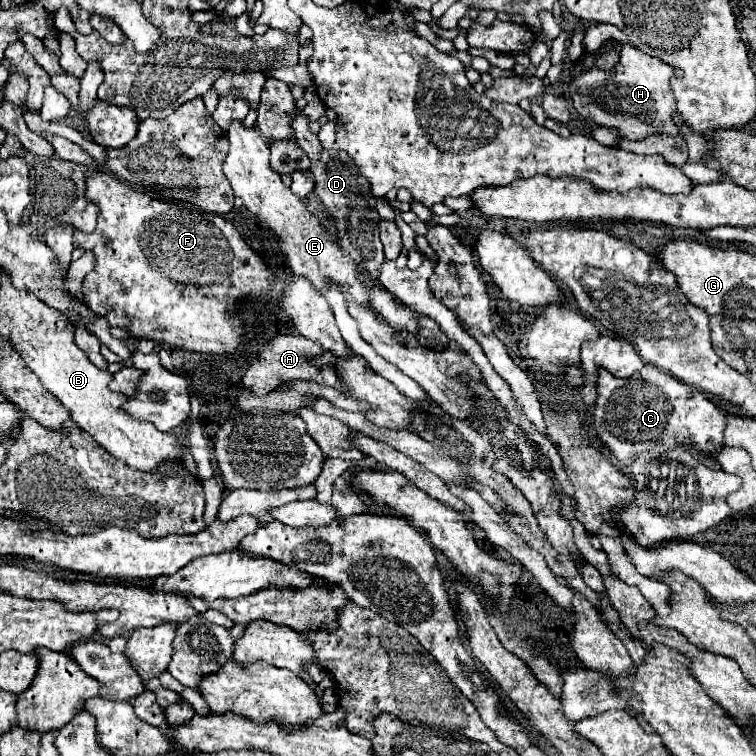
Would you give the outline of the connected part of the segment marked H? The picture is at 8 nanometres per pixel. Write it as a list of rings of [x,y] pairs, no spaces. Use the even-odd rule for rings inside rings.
[[[620,44],[620,58],[612,70],[592,66],[568,82],[568,96],[576,112],[594,122],[596,126],[616,130],[620,138],[642,140],[650,134],[678,134],[678,126],[672,122],[676,102],[670,90],[670,66],[662,60],[642,54],[632,44]]]

